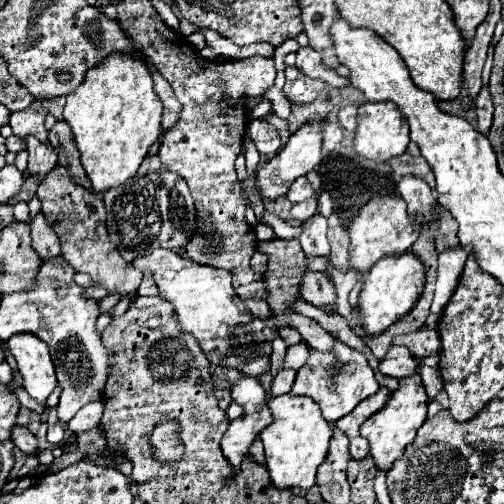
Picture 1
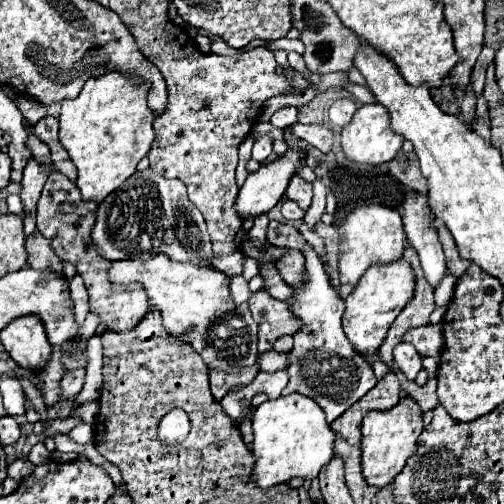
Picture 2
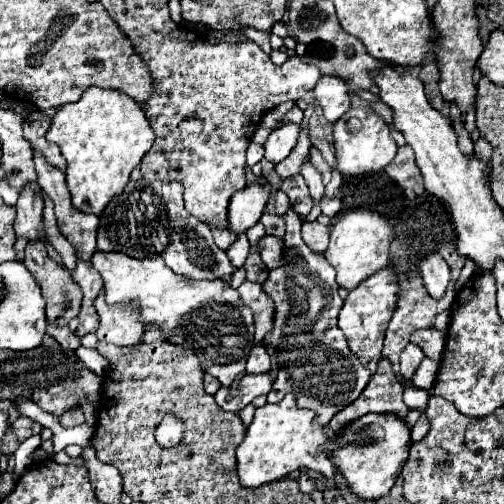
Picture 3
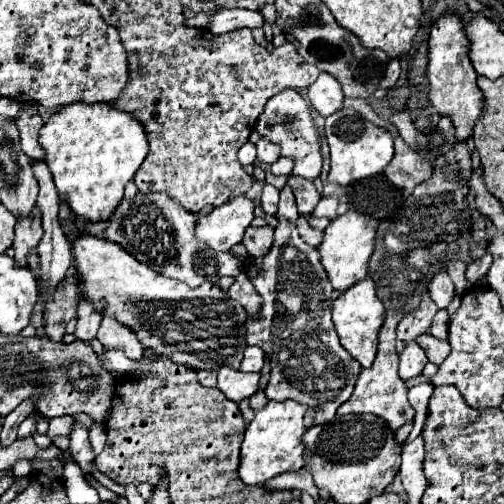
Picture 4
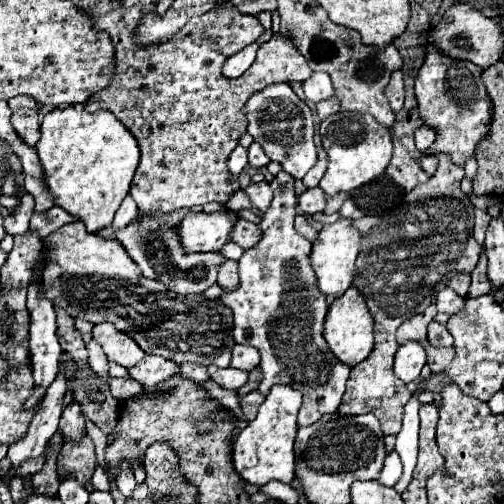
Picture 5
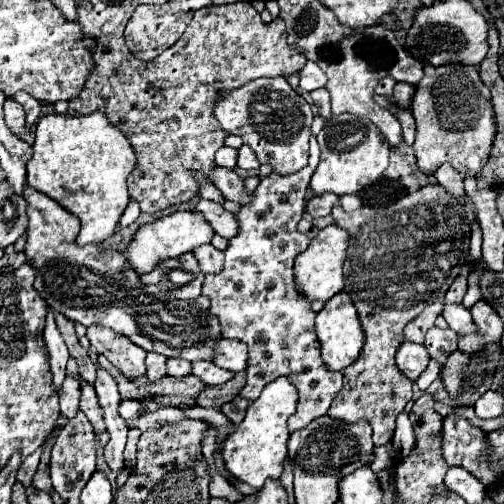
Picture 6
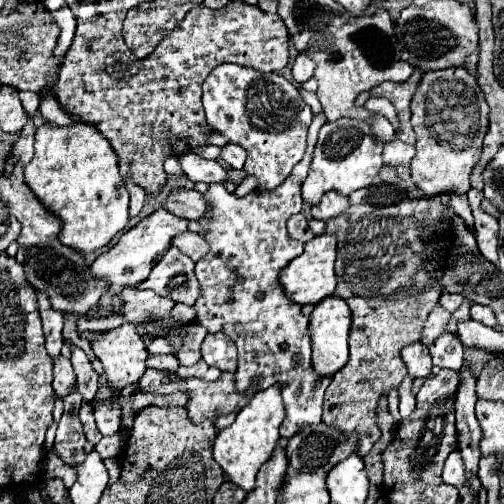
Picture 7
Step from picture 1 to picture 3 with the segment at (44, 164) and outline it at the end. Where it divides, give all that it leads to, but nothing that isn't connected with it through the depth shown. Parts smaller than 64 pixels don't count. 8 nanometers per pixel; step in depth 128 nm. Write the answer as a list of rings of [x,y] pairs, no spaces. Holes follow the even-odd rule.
[[[24,188],[20,192],[16,204],[16,220],[14,220],[14,232],[18,238],[26,238],[26,240],[40,238],[42,208],[44,208],[42,198],[34,192],[34,188]]]

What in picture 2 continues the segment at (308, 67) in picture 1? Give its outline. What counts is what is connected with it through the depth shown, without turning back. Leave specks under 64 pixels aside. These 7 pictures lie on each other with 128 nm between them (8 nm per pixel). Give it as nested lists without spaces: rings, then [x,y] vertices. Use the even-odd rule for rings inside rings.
[[[287,37],[274,40],[268,48],[270,50],[283,49],[287,52],[295,51],[300,55],[303,55],[305,52],[305,46],[300,39],[288,39]],[[350,82],[350,84],[346,86],[346,90],[352,92],[352,96],[358,98],[362,104],[374,104],[374,102],[376,102],[374,94],[372,94],[366,86],[358,86],[358,84],[352,84],[352,82]]]

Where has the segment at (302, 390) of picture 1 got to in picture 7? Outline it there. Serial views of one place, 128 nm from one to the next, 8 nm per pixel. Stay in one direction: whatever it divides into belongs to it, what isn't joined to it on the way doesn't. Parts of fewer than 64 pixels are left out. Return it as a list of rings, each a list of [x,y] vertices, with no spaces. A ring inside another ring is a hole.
[[[314,114],[314,120],[308,128],[308,148],[304,158],[292,168],[290,176],[276,188],[276,192],[250,192],[244,198],[236,198],[234,194],[226,192],[222,184],[210,184],[204,200],[208,204],[208,210],[202,218],[198,218],[198,224],[204,228],[202,238],[210,244],[210,252],[196,262],[196,278],[202,286],[202,294],[194,304],[198,322],[208,328],[208,332],[222,332],[226,334],[232,342],[236,342],[238,348],[238,370],[236,370],[236,388],[244,392],[252,378],[260,376],[260,388],[266,388],[270,384],[280,384],[282,388],[282,398],[284,398],[284,408],[286,408],[286,418],[280,426],[280,436],[292,438],[300,428],[318,424],[322,422],[322,400],[324,392],[330,384],[332,378],[328,376],[316,376],[310,366],[310,334],[308,334],[308,318],[302,316],[300,306],[292,304],[286,300],[282,286],[278,282],[278,272],[292,260],[296,258],[304,244],[296,242],[288,236],[286,232],[286,220],[302,210],[302,196],[300,196],[300,184],[308,174],[308,166],[312,162],[312,152],[316,146],[318,130],[326,124],[326,116]],[[248,338],[254,338],[254,344],[244,344]]]

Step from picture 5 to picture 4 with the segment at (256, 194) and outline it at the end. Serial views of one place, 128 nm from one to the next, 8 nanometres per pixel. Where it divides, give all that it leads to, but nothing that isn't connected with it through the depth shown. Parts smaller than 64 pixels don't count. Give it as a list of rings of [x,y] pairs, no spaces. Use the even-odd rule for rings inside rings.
[[[266,184],[262,190],[262,208],[266,210],[266,214],[276,214],[276,204],[278,204],[278,188],[272,184]]]

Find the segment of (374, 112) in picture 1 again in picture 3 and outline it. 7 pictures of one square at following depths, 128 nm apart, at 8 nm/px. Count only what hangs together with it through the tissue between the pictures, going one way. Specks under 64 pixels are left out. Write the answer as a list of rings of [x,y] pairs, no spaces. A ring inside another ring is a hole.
[[[350,108],[340,120],[334,122],[334,150],[336,168],[344,176],[360,176],[366,172],[378,172],[388,166],[396,156],[396,142],[388,134],[386,122],[374,114],[372,108]]]

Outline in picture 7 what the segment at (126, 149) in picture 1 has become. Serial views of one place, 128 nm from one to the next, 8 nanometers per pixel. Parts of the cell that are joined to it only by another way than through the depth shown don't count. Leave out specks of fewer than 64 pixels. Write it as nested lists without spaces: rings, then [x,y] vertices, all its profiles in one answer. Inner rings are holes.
[[[76,122],[72,126],[40,126],[36,130],[36,154],[32,162],[24,166],[24,182],[44,208],[62,222],[60,242],[80,254],[90,254],[110,244],[110,240],[128,224],[128,192],[122,176],[118,174],[118,158],[110,142],[92,124]]]

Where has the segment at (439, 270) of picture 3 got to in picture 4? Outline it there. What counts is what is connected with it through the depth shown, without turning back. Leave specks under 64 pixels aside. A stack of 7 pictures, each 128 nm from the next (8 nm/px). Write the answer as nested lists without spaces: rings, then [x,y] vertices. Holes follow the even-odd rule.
[[[442,270],[430,282],[430,298],[436,302],[438,308],[446,308],[454,298],[454,284],[448,274]]]

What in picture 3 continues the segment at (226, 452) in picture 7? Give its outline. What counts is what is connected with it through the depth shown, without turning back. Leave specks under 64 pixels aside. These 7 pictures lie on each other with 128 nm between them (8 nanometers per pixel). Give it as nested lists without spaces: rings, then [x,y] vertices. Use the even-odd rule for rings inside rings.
[[[292,394],[284,396],[278,404],[266,404],[256,408],[254,420],[246,430],[242,444],[236,450],[238,456],[238,478],[248,488],[262,486],[266,482],[280,480],[292,470],[308,468],[322,472],[331,486],[336,484],[336,472],[326,454],[318,454],[318,448],[328,440],[328,430],[314,424],[314,412],[296,406]]]

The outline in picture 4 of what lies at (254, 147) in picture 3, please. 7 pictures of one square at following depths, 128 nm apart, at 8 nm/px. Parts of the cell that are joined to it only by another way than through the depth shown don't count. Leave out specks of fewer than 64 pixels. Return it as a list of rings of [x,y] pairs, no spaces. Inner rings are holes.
[[[246,142],[244,146],[240,146],[240,150],[238,150],[238,162],[240,162],[242,166],[252,164],[254,158],[256,158],[256,148],[254,148],[254,144]]]

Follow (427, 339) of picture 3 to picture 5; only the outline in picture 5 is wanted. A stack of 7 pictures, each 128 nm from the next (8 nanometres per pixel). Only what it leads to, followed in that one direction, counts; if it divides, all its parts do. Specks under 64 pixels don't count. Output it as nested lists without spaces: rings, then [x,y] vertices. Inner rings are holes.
[[[426,340],[422,342],[426,344],[426,354],[428,354],[428,366],[430,366],[432,373],[440,374],[443,372],[444,368],[454,360],[456,352],[454,348],[432,348]]]

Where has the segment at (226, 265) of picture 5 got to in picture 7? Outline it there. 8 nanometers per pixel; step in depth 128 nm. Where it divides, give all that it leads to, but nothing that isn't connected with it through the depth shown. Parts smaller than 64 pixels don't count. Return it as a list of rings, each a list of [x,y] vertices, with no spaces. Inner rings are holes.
[[[190,230],[174,236],[172,246],[176,246],[180,252],[188,254],[194,262],[200,260],[200,256],[204,256],[204,252],[208,252],[208,244],[204,244],[204,238],[196,232],[190,232]]]

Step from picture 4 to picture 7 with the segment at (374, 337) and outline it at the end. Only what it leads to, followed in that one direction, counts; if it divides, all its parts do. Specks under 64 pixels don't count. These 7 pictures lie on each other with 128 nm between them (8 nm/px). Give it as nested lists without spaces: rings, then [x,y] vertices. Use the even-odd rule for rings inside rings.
[[[328,296],[314,306],[310,314],[310,338],[312,338],[312,368],[318,376],[334,376],[348,362],[348,332],[350,332],[350,308],[342,298]]]

